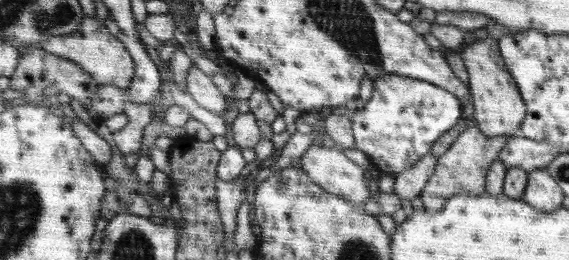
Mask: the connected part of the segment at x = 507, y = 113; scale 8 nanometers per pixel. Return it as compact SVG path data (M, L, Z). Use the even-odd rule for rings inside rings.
M487 37L475 41L473 45L467 45L460 53L471 89L471 99L474 105L473 122L479 127L479 131L490 138L513 137L519 135L520 127L527 117L527 104L520 94L520 88L516 86L516 80L508 71L504 63L503 55L500 51L500 41Z

